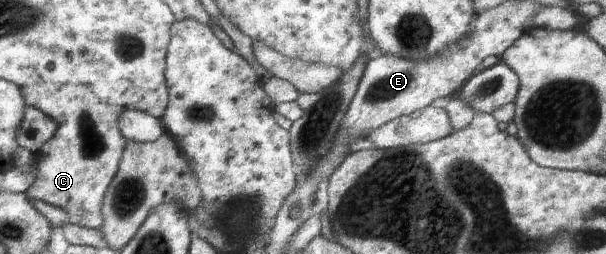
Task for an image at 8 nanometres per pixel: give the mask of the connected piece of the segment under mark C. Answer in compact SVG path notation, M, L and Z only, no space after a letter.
M52 82L38 83L33 86L22 86L23 99L46 115L55 120L58 129L54 137L38 151L40 161L37 163L37 174L33 184L27 189L28 199L40 199L54 207L59 207L67 213L67 221L71 224L99 229L103 226L102 203L107 187L111 184L119 171L119 165L128 144L128 140L119 130L119 119L124 109L116 104L108 104L102 101L92 91L91 87L64 82L53 84Z

